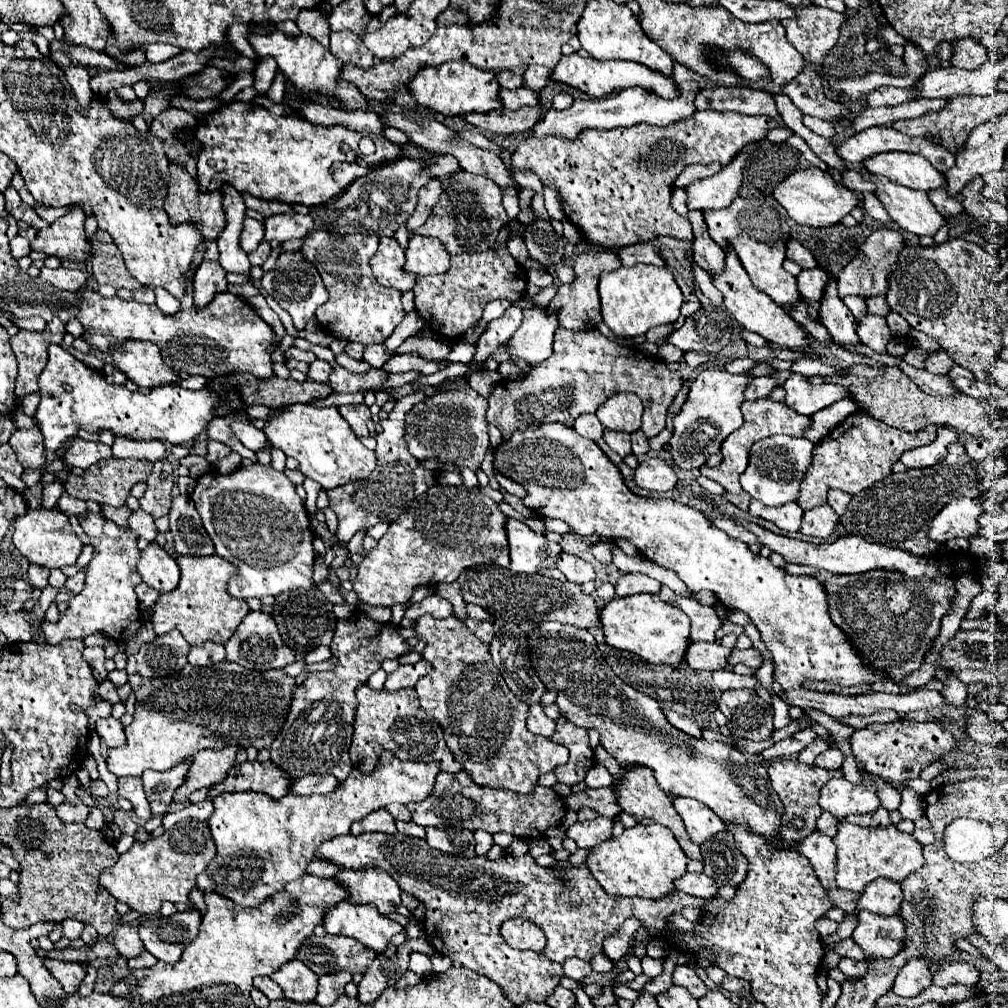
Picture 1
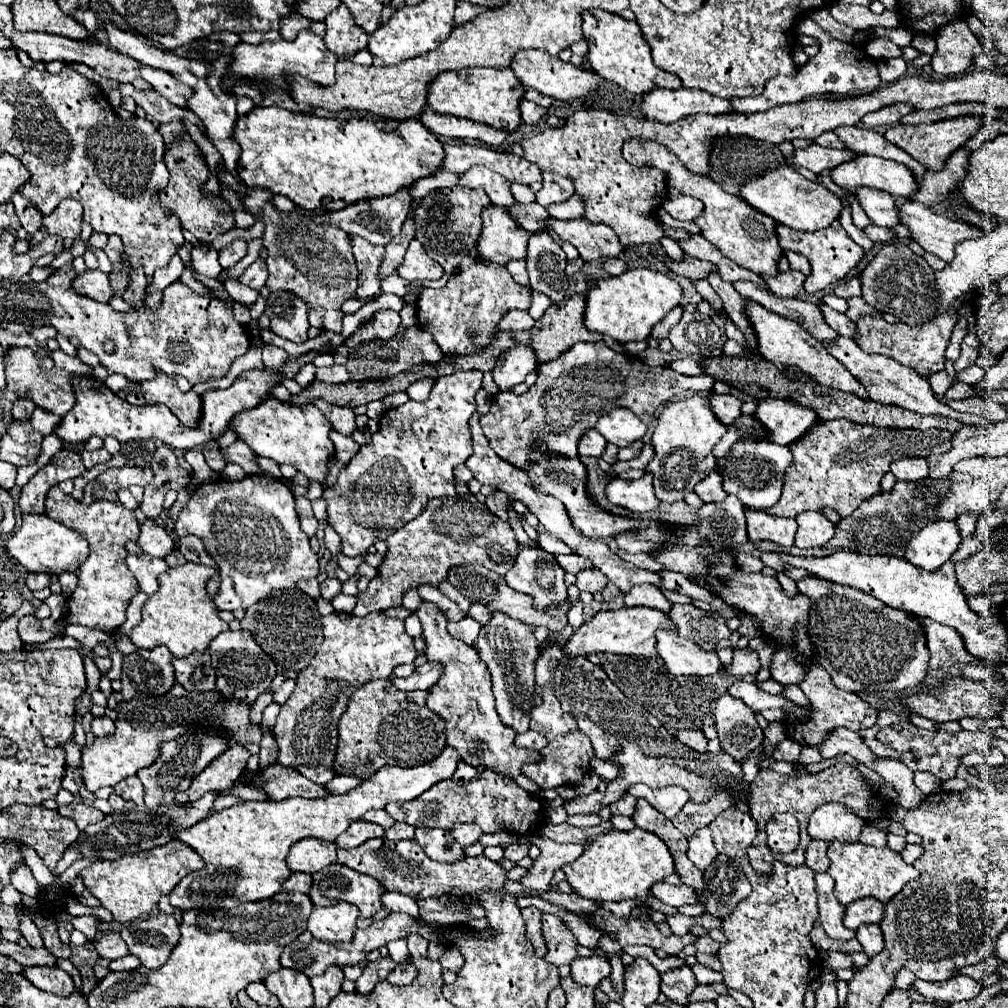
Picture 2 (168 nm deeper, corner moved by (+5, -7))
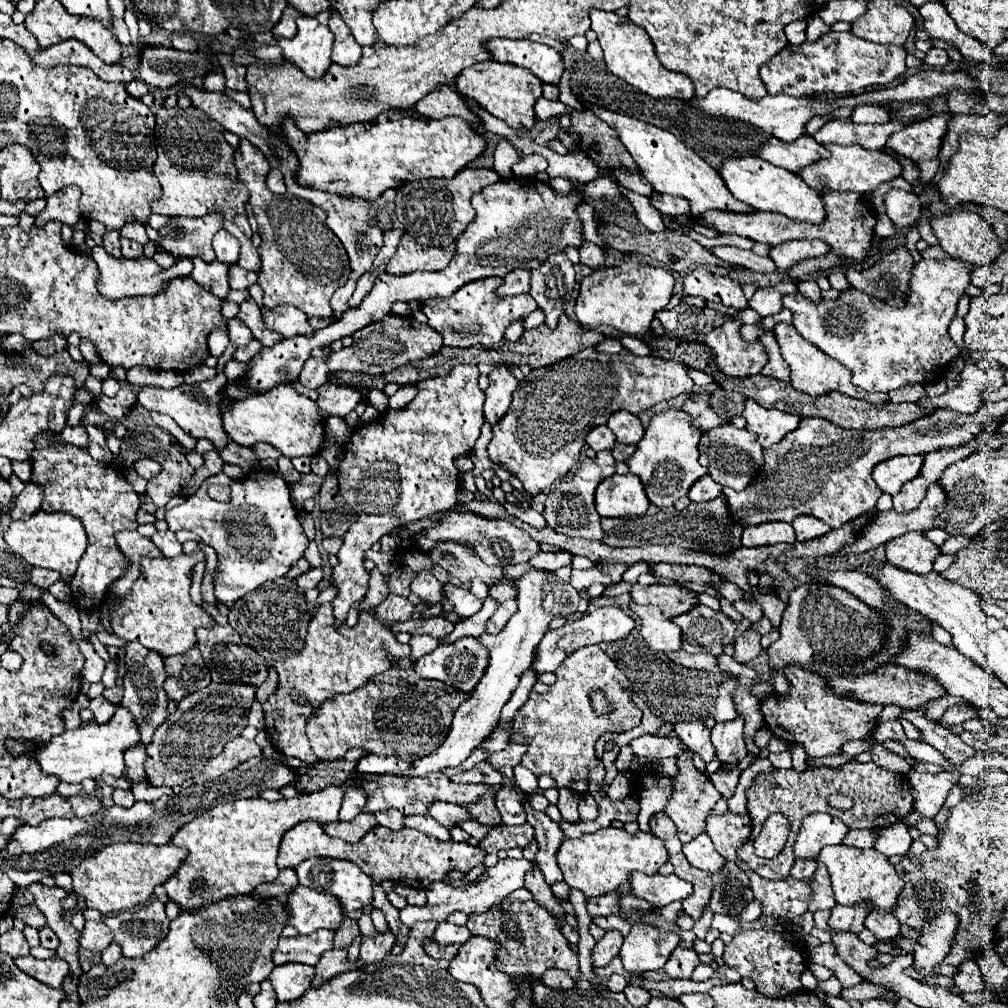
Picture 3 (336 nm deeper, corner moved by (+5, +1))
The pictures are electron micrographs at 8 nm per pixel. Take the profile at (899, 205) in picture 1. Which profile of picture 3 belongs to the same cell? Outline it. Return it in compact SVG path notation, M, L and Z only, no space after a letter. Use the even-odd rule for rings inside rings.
M951 212L949 216L935 216L931 220L933 232L939 238L943 250L951 256L951 258L959 258L963 262L971 262L975 266L989 266L997 260L999 256L999 248L1001 242L997 238L997 234L993 232L993 228L989 226L989 222L979 216L977 212Z

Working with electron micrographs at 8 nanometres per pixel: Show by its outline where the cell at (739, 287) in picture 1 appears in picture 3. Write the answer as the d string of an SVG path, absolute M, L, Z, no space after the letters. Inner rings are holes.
M777 324L775 326L775 338L779 342L779 348L781 348L781 354L783 354L785 362L791 368L791 384L793 384L793 388L809 394L811 398L817 398L817 396L823 396L823 394L829 394L829 392L841 392L841 394L847 394L851 398L865 400L865 402L869 402L873 406L879 406L879 404L889 400L887 394L867 392L867 390L861 390L859 386L853 386L851 384L851 370L845 368L843 364L839 364L837 360L833 360L831 356L823 354L811 342L803 340L803 336L791 324Z

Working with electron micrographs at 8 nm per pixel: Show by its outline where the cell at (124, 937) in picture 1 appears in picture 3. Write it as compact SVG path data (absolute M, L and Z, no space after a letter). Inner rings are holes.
M85 922L85 928L81 930L79 944L87 950L105 950L113 942L113 936L109 928L103 922Z

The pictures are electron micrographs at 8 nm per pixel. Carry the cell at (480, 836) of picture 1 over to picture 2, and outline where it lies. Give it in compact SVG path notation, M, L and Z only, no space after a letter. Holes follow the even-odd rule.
M457 824L451 828L451 834L463 848L467 848L467 846L479 842L479 836L483 834L483 830L475 824Z

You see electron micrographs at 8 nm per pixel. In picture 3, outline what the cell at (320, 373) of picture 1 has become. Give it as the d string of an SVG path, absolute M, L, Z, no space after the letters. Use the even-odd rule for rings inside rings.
M387 314L383 320L377 320L357 332L357 342L349 348L333 352L327 360L331 372L367 372L367 374L385 374L411 360L421 360L433 356L443 348L443 338L429 326L417 322L413 316L395 316Z

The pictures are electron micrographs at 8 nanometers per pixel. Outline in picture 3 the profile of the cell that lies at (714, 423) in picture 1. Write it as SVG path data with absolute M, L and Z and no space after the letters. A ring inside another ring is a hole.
M665 410L655 414L645 430L643 440L637 444L637 450L625 460L629 472L639 476L645 494L651 504L657 508L671 508L681 496L687 496L689 488L707 474L707 468L699 464L699 438L703 432L691 426L691 416L683 410Z

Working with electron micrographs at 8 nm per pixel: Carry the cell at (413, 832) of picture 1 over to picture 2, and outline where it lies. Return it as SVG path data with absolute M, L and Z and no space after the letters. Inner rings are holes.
M395 822L391 828L385 830L385 838L387 840L413 840L415 838L415 828L411 824L403 824L403 822Z

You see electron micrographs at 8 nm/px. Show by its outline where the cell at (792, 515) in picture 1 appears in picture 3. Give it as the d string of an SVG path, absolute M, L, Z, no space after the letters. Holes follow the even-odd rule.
M767 522L759 526L749 526L743 530L741 544L745 548L757 548L757 546L767 546L767 544L793 544L795 542L795 532L791 524L785 522Z

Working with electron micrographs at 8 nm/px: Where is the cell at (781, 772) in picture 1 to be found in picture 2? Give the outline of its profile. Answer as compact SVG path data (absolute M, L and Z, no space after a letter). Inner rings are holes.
M837 764L833 766L837 768L837 774L833 770L823 770L819 774L809 774L809 776L799 776L799 778L793 778L793 776L783 776L783 774L775 774L771 778L771 768L761 768L759 774L755 776L755 780L751 782L751 800L749 800L749 810L751 810L751 816L757 820L757 826L759 826L759 834L757 838L753 840L753 844L749 846L749 860L751 860L751 866L759 872L759 874L767 874L771 870L773 860L781 860L789 866L799 866L805 862L805 848L807 848L807 842L799 842L797 850L786 854L777 854L771 851L767 846L767 836L765 830L765 824L769 822L769 818L775 814L775 812L791 812L797 816L799 824L801 824L801 838L807 838L807 820L811 816L811 812L825 804L825 802L841 802L849 808L853 808L853 812L857 816L861 816L863 820L873 820L873 818L879 818L879 816L885 816L887 810L889 810L889 804L885 804L879 796L871 794L865 784L863 784L863 776L857 772L855 766L851 764Z

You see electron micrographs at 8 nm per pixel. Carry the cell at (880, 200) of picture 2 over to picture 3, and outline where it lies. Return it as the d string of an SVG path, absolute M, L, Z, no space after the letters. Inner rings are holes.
M893 188L887 194L885 208L887 208L887 216L895 224L895 228L911 228L917 224L917 220L921 216L919 196L915 196L913 192L897 190L897 188Z

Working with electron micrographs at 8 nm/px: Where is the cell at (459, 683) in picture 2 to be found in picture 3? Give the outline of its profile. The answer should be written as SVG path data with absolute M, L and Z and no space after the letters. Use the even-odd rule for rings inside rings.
M421 570L413 576L411 592L419 594L425 600L431 600L433 604L441 604L443 600L443 584L429 570Z

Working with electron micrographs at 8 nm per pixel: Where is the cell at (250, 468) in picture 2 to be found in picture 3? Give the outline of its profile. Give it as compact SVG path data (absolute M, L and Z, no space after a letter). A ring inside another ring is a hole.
M257 444L257 446L253 446L253 450L257 452L257 458L259 460L261 458L279 458L281 456L281 452L277 448L269 446L269 444Z

